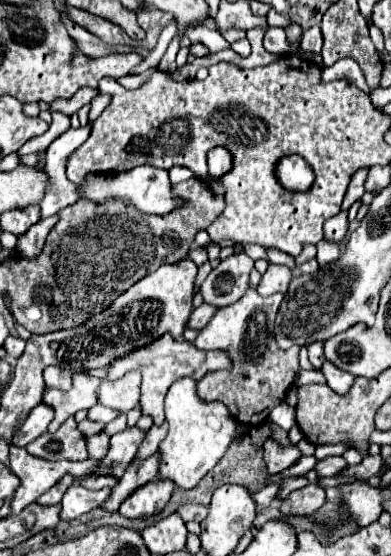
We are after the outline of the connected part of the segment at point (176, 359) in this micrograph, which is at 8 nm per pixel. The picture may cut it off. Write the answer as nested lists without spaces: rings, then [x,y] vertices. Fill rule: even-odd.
[[[162,335],[152,345],[114,361],[106,371],[108,371],[110,379],[118,379],[124,373],[134,371],[134,369],[142,371],[142,377],[146,383],[146,399],[140,399],[140,411],[142,411],[142,415],[152,417],[154,425],[162,425],[164,423],[164,395],[174,381],[178,381],[182,377],[192,377],[194,381],[200,381],[204,375],[208,375],[212,371],[230,369],[230,359],[222,351],[200,351],[188,341],[174,341],[170,335]]]

